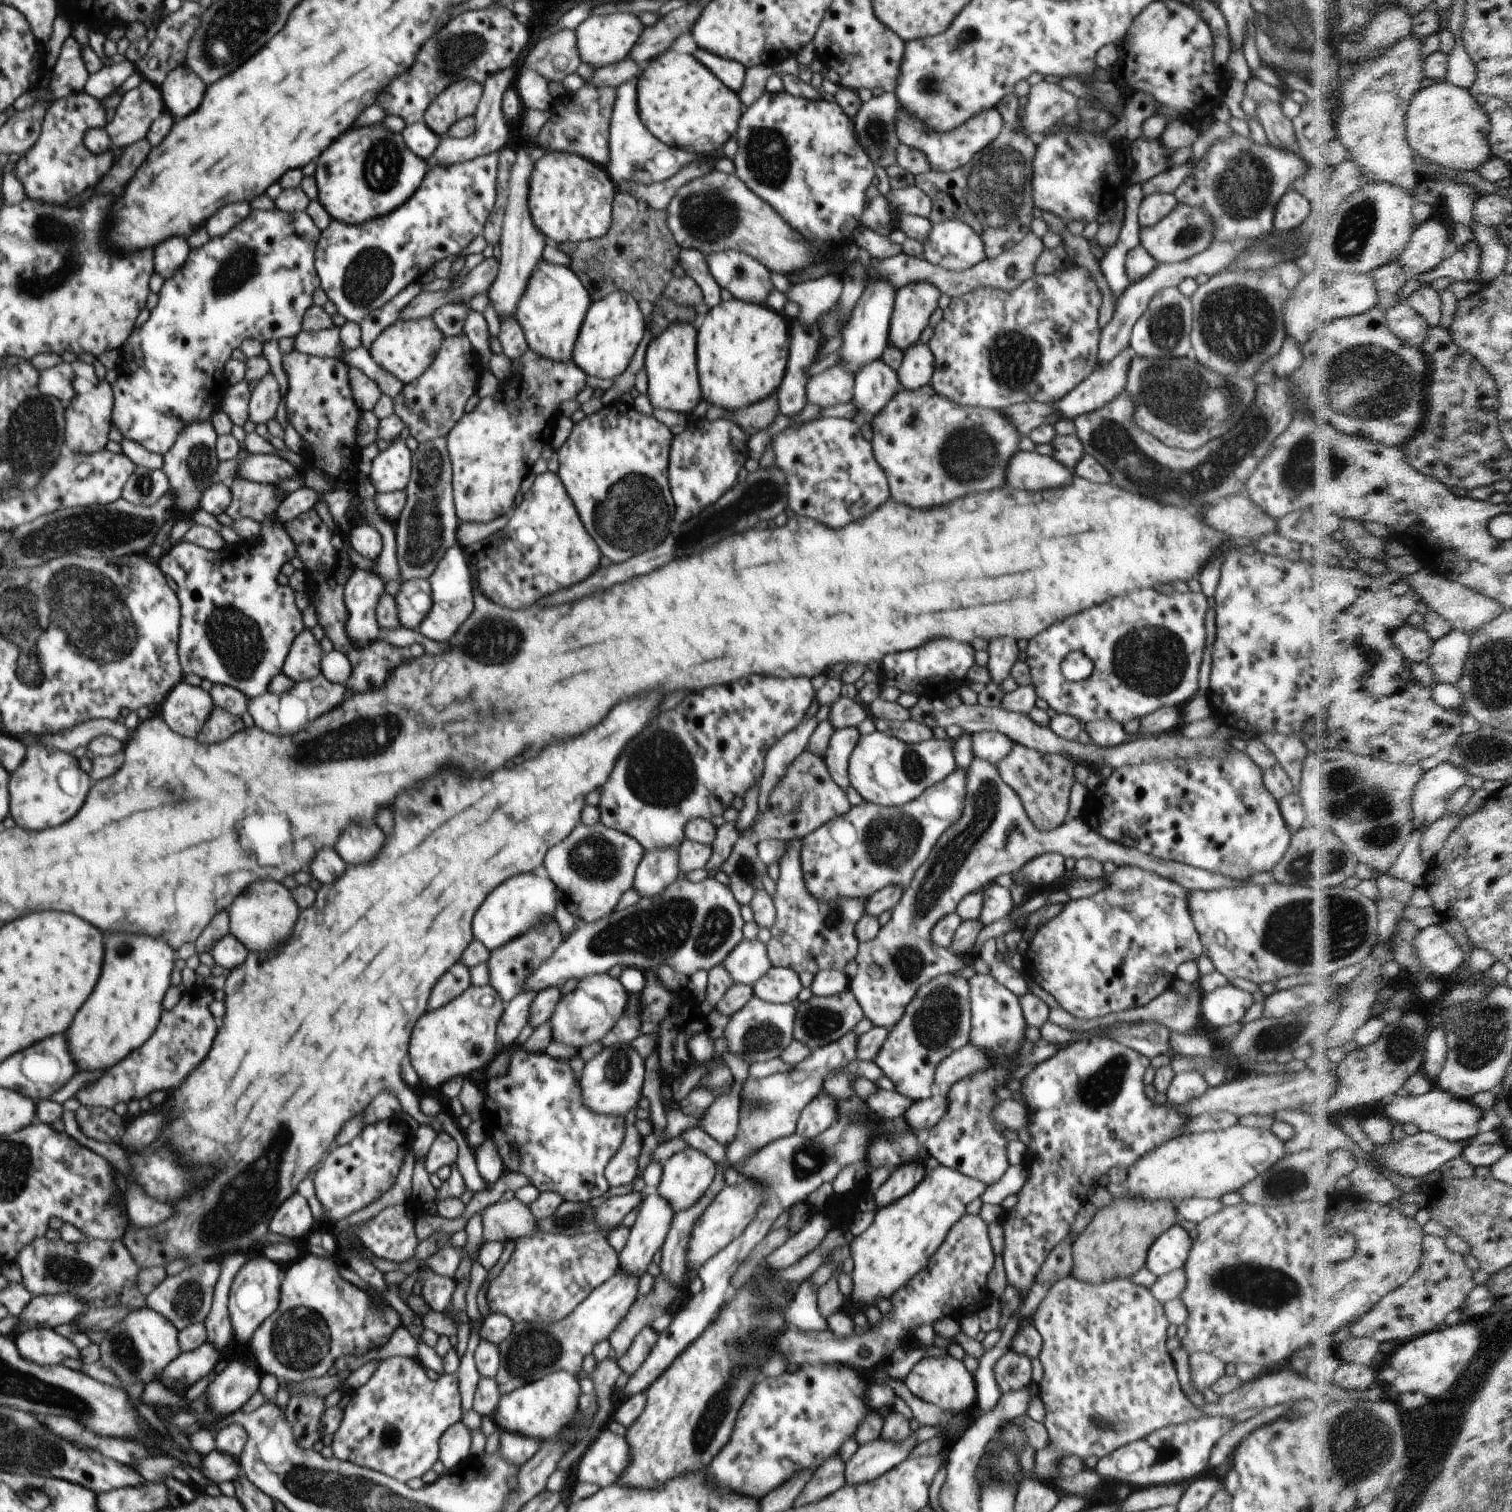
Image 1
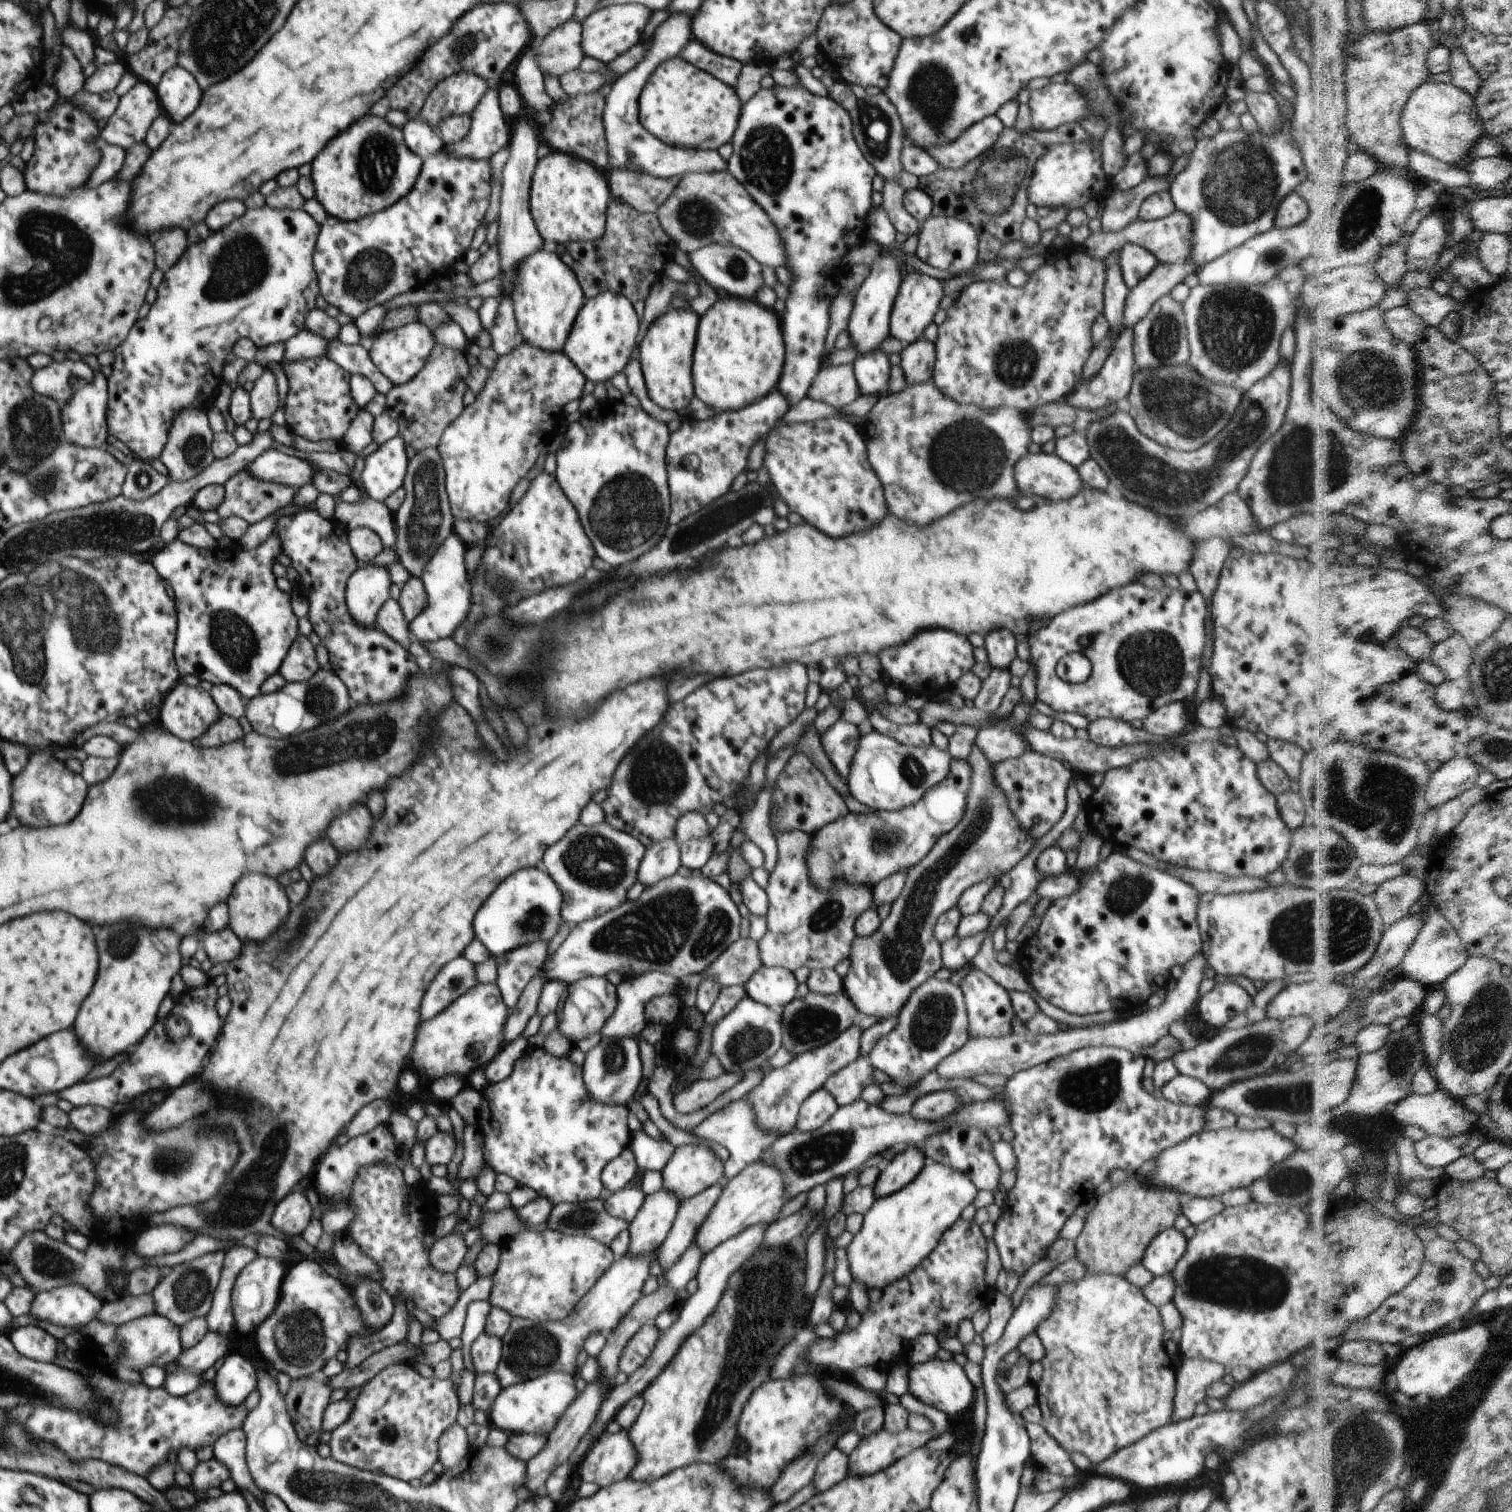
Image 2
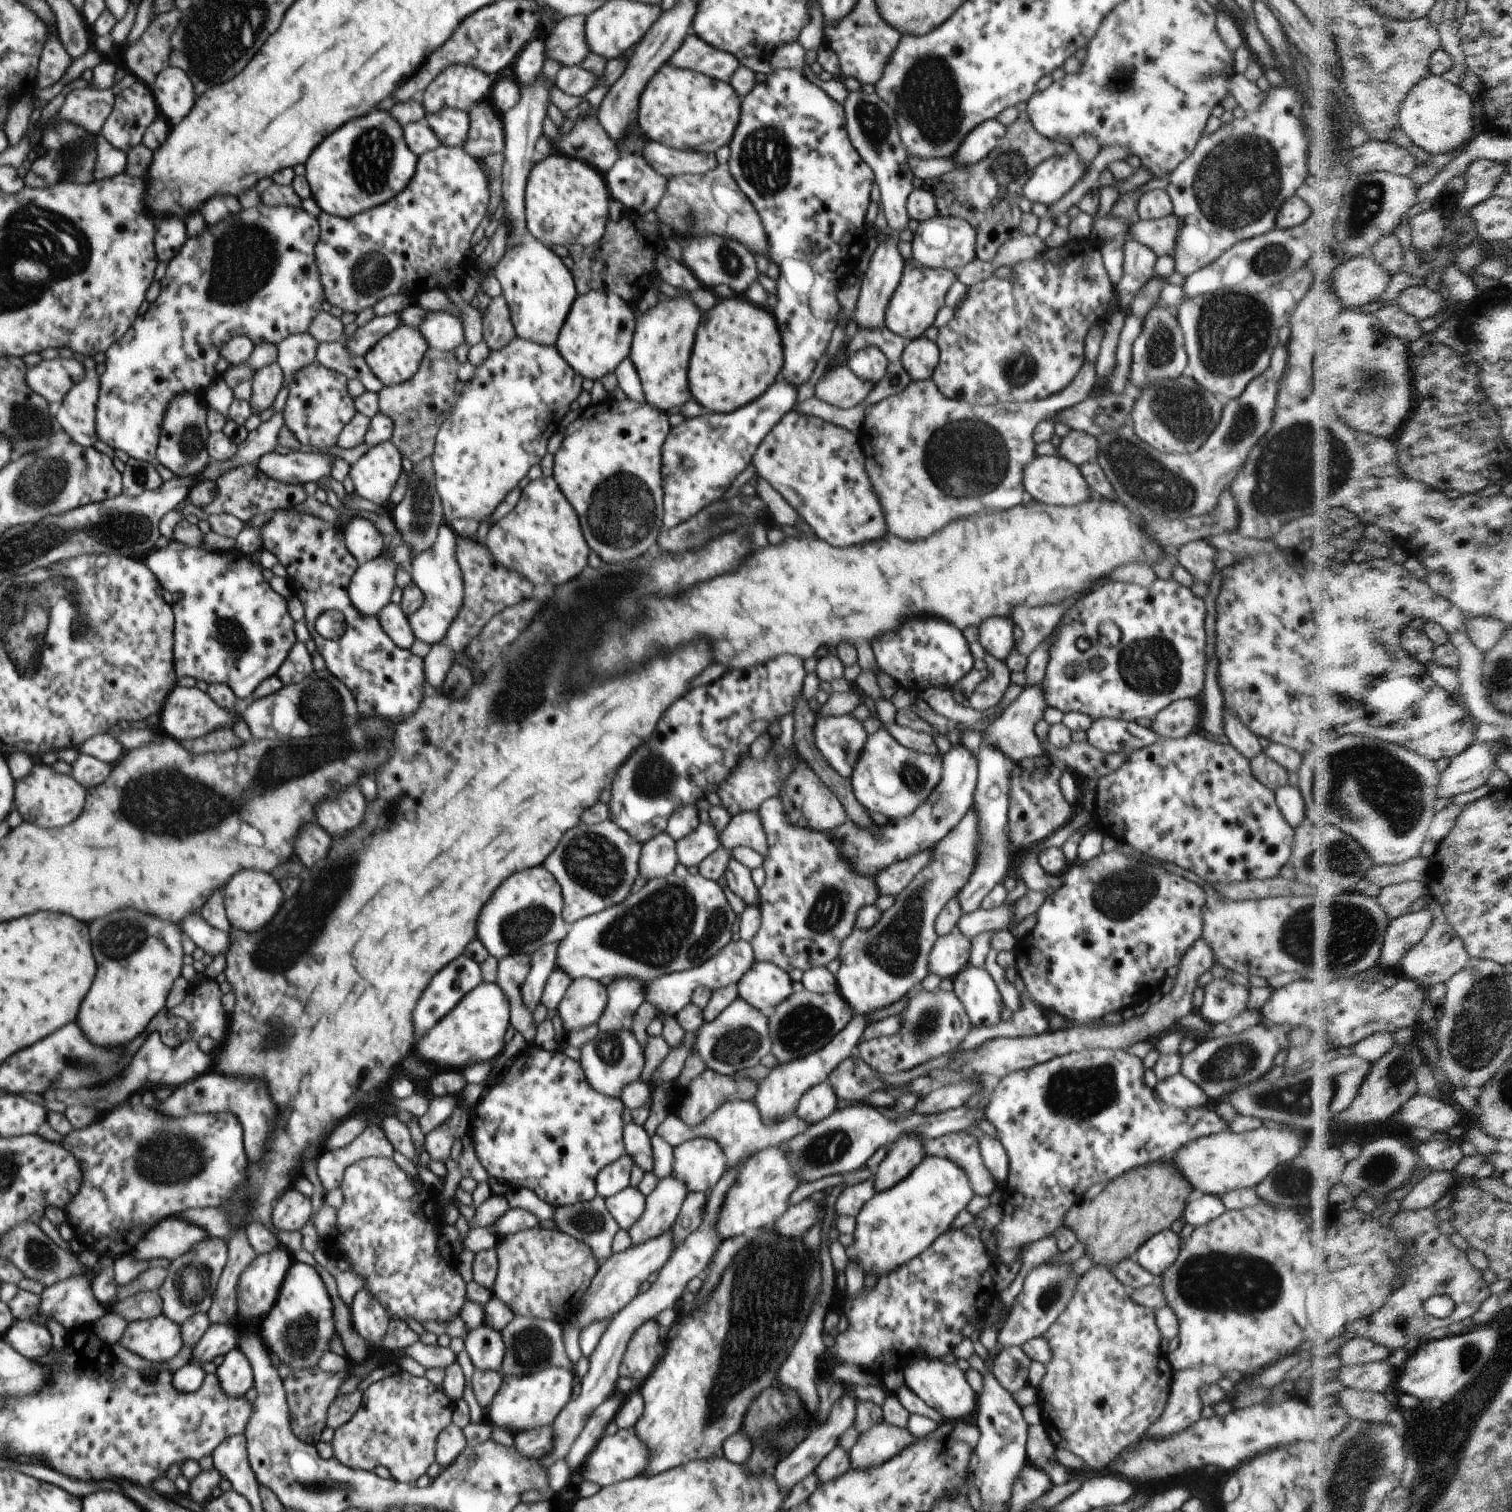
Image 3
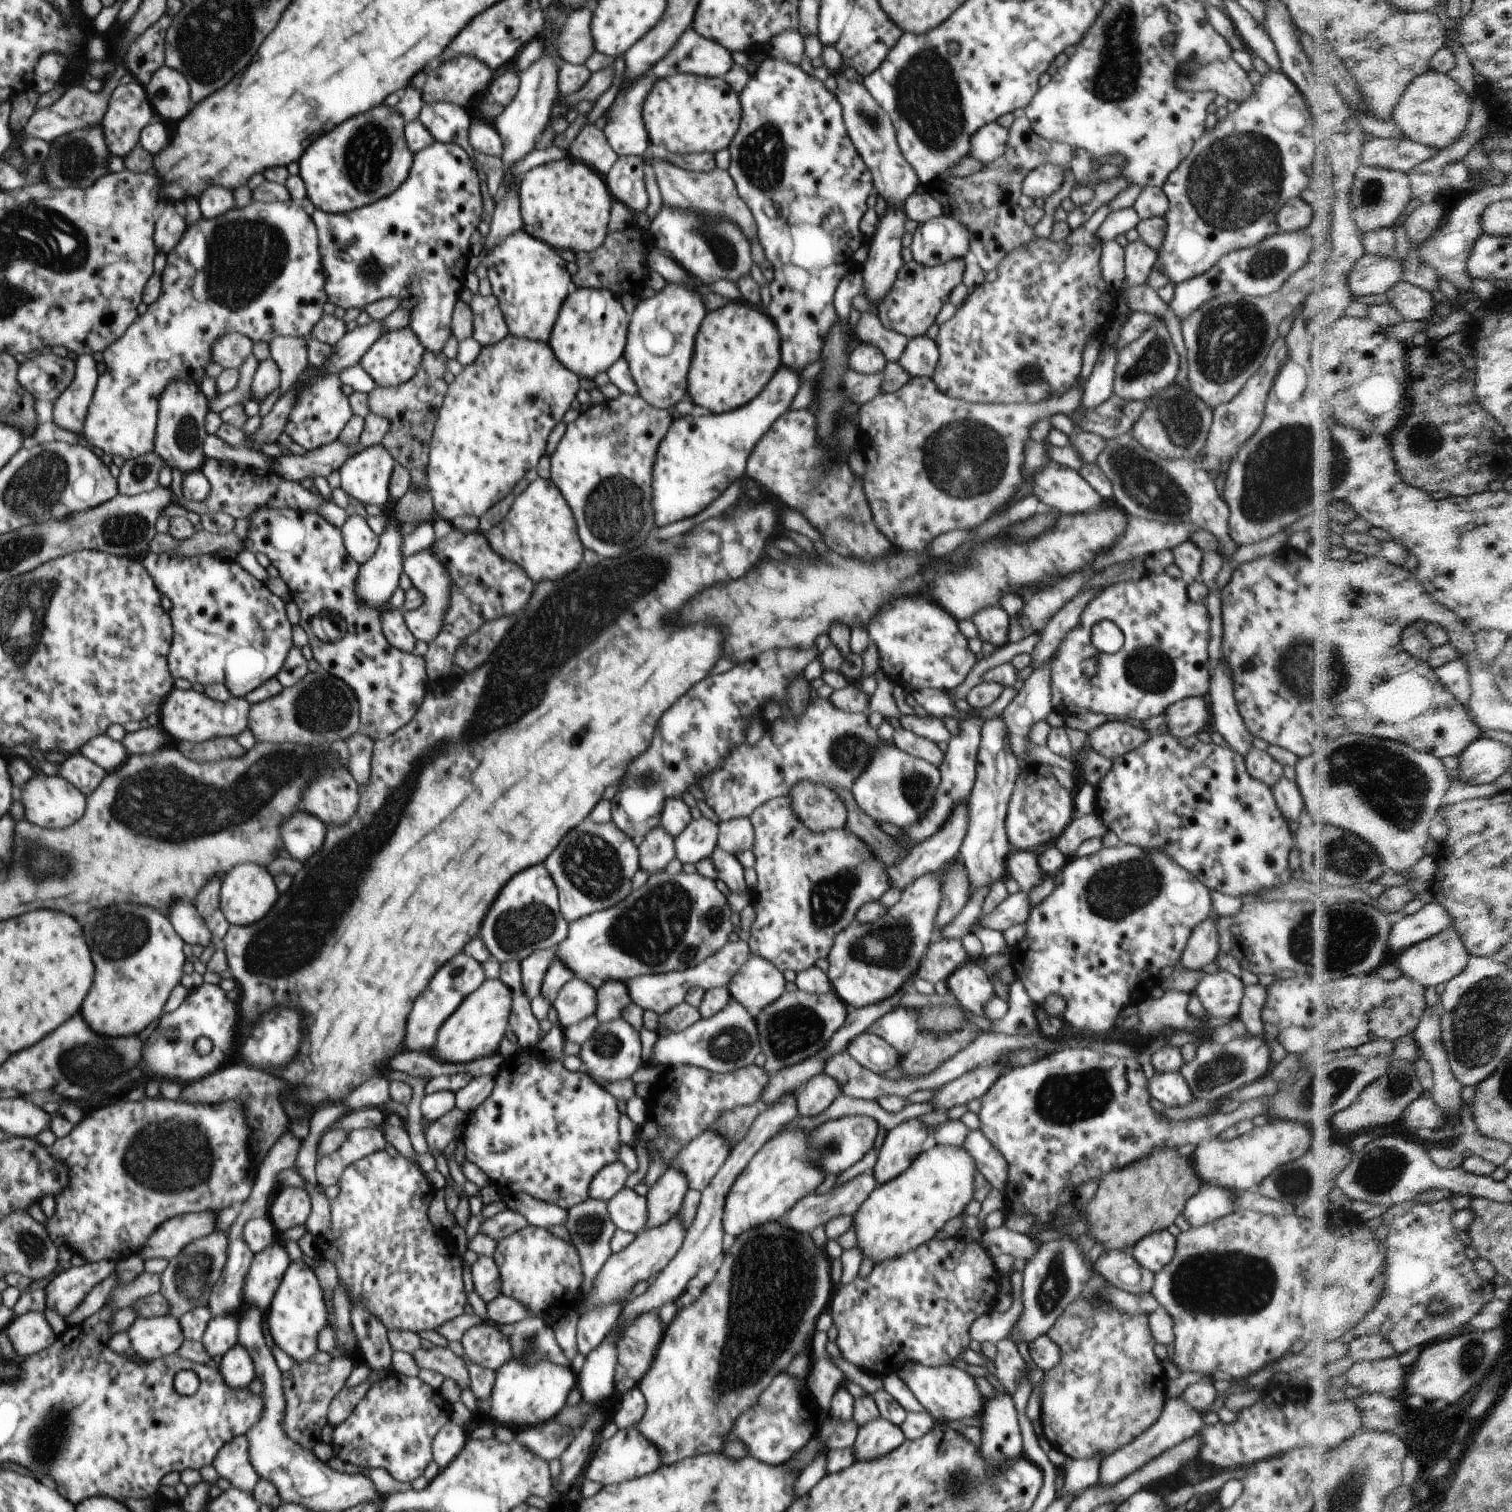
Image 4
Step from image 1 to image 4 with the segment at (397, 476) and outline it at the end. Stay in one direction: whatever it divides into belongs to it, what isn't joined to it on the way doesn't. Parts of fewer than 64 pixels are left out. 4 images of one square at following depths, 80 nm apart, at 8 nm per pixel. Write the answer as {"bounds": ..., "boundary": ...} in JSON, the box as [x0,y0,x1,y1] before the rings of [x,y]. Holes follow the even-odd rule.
{"bounds":[338,445,394,508],"boundary":[[[382,445],[369,447],[348,458],[338,470],[340,488],[366,505],[384,508],[390,498],[389,486],[394,458]]]}

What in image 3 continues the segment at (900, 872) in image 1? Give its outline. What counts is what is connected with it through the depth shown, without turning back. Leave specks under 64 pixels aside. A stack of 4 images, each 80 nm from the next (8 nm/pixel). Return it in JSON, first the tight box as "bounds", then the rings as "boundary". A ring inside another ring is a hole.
{"bounds":[831,744,978,877],"boundary":[[[958,744],[958,746],[951,746],[950,751],[942,755],[941,759],[942,779],[914,814],[897,821],[889,820],[884,826],[874,823],[870,828],[860,828],[847,819],[844,825],[831,831],[834,838],[838,838],[838,842],[841,843],[840,850],[856,874],[876,877],[880,870],[888,868],[890,864],[906,860],[920,850],[932,848],[966,816],[966,812],[974,803],[973,797],[978,777],[976,756],[966,746]]]}

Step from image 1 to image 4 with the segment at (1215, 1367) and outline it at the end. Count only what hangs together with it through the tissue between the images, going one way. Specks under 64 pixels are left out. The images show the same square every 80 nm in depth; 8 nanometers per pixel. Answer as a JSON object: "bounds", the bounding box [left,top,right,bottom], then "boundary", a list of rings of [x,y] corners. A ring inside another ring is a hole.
{"bounds":[1096,1395,1205,1486],"boundary":[[[1182,1395],[1170,1398],[1170,1400],[1165,1402],[1164,1409],[1156,1424],[1150,1426],[1145,1432],[1142,1432],[1136,1440],[1126,1444],[1126,1446],[1122,1446],[1114,1454],[1110,1454],[1110,1456],[1102,1460],[1096,1484],[1098,1486],[1116,1486],[1116,1484],[1120,1484],[1118,1480],[1130,1476],[1134,1470],[1142,1468],[1148,1460],[1160,1456],[1162,1452],[1170,1450],[1170,1448],[1180,1444],[1180,1442],[1199,1433],[1203,1426],[1205,1426],[1203,1414],[1198,1412],[1198,1410],[1194,1410],[1192,1406],[1188,1406],[1188,1402],[1182,1400]]]}

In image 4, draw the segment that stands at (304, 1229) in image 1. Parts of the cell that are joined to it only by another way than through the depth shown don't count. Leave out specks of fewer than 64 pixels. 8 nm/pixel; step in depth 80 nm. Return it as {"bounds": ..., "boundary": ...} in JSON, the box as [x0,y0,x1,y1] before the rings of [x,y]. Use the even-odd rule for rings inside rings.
{"bounds":[268,1188,311,1233],"boundary":[[[302,1188],[279,1189],[268,1205],[268,1218],[282,1233],[289,1228],[306,1225],[310,1212],[311,1198]]]}

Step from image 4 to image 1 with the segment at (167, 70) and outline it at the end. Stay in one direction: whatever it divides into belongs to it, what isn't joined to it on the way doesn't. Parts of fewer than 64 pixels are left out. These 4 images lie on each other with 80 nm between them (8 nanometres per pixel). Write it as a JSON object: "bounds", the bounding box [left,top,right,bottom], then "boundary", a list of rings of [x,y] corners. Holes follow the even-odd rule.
{"bounds":[159,66,206,122],"boundary":[[[188,66],[174,68],[159,87],[164,111],[172,116],[174,122],[179,122],[200,106],[206,88],[206,84]]]}

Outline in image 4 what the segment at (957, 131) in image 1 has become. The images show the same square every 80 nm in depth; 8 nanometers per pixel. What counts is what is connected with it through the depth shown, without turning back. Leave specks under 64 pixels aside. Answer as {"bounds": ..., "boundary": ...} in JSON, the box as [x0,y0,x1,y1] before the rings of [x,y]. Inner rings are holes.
{"bounds":[970,121,1009,164],"boundary":[[[996,121],[982,126],[970,138],[970,156],[979,162],[990,164],[996,158],[1004,156],[1008,144],[1009,130]]]}

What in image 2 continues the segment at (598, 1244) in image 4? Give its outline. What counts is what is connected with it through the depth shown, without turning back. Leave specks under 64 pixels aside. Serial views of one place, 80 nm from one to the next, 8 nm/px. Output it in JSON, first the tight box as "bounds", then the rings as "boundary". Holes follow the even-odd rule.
{"bounds":[547,1198,629,1246],"boundary":[[[600,1198],[554,1205],[547,1223],[548,1230],[565,1235],[584,1234],[604,1246],[610,1246],[614,1238],[629,1226],[626,1220],[610,1216],[604,1207],[604,1200]]]}

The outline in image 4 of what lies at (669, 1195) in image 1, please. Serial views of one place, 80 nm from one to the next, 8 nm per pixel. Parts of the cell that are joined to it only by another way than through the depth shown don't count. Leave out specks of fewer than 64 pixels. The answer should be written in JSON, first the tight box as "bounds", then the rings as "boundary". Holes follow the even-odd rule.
{"bounds":[671,1129,732,1191],"boundary":[[[707,1129],[680,1148],[671,1166],[686,1176],[689,1189],[702,1191],[722,1168],[730,1150],[732,1144],[728,1140],[724,1140],[718,1132]]]}

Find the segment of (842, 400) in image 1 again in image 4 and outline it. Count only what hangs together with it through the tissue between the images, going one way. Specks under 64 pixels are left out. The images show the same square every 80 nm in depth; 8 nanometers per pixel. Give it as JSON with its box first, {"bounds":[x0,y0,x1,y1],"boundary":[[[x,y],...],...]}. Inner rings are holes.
{"bounds":[842,369,882,407],"boundary":[[[848,369],[848,372],[842,376],[842,390],[850,400],[858,402],[862,407],[882,392],[882,382],[882,372],[862,375]]]}

